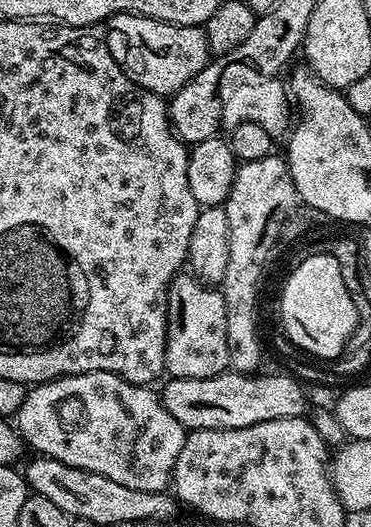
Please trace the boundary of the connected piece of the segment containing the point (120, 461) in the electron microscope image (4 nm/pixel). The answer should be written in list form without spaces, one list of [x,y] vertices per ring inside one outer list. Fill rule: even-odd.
[[[109,372],[74,374],[55,378],[52,382],[40,382],[28,389],[19,409],[19,436],[30,449],[31,446],[35,449],[36,455],[57,460],[59,442],[75,442],[73,430],[77,430],[77,438],[87,438],[91,432],[97,432],[95,438],[105,434],[101,440],[75,444],[77,448],[83,446],[83,450],[67,452],[79,454],[79,458],[67,458],[69,465],[97,472],[97,476],[109,476],[109,480],[125,484],[125,488],[133,488],[137,492],[164,492],[171,486],[171,473],[175,470],[177,456],[181,456],[188,431],[177,424],[173,416],[169,416],[162,397],[156,391],[154,394],[151,389],[150,385],[138,386]],[[115,396],[123,396],[123,410],[115,402]],[[125,396],[131,396],[131,406],[125,404]],[[133,396],[137,396],[137,406],[133,406]],[[107,416],[123,416],[123,430],[119,428],[121,424],[117,424],[119,420],[115,420],[113,428],[103,424],[107,422]]]

